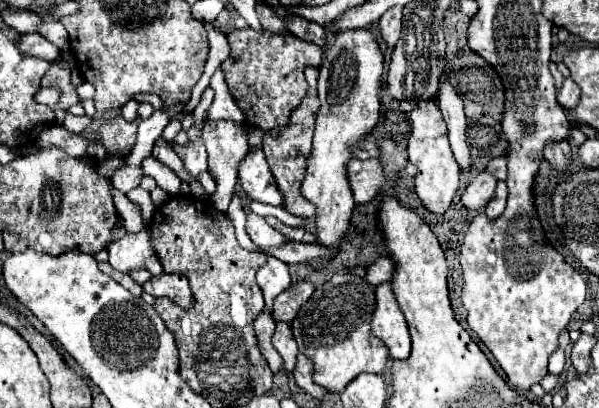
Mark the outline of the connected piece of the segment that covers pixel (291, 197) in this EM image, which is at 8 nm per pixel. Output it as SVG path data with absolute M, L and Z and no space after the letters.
M308 67L306 69L306 81L308 81L308 93L304 97L304 101L292 111L292 117L288 121L288 125L282 125L280 129L272 129L266 131L264 135L264 155L268 159L268 165L276 177L278 189L284 193L284 209L288 209L292 215L300 215L300 217L314 217L316 205L312 205L306 197L302 197L300 193L300 185L304 181L306 175L306 157L310 155L312 149L312 133L314 133L314 119L316 119L316 111L320 107L318 103L318 91L316 91L316 81L318 81L318 67Z

